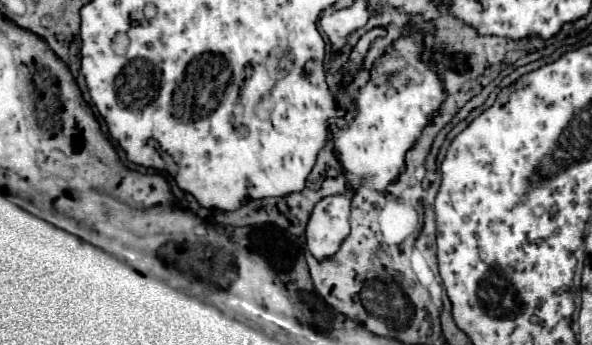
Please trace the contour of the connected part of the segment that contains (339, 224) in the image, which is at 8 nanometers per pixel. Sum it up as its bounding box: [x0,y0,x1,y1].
[306,195,350,261]

